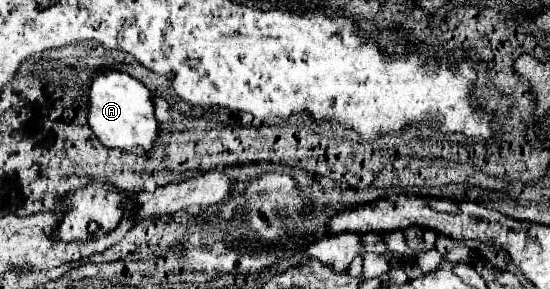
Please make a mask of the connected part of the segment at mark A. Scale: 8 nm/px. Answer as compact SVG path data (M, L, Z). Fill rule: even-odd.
M96 71L94 73L92 83L88 87L88 125L94 131L94 135L102 141L102 145L112 147L112 149L126 149L136 155L146 155L158 135L158 121L154 117L150 91L140 81L136 81L134 77L122 71Z

